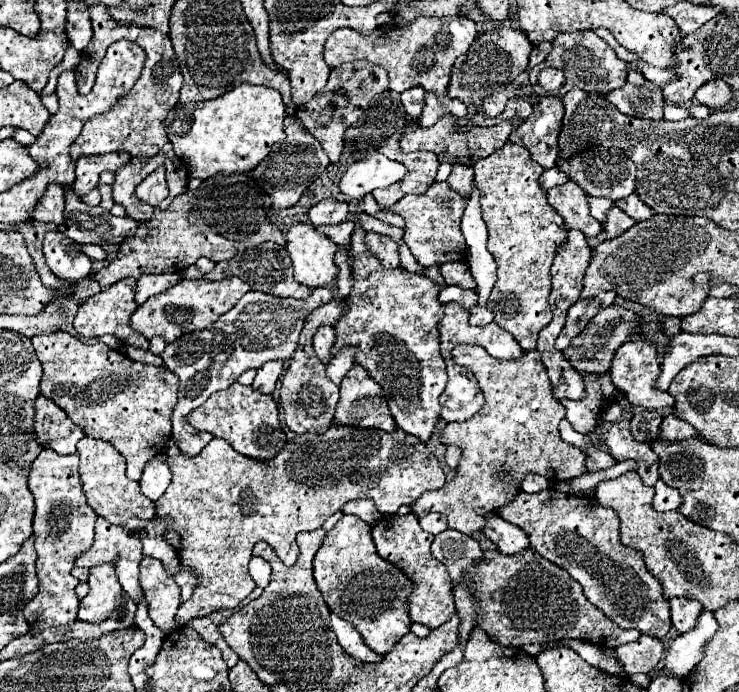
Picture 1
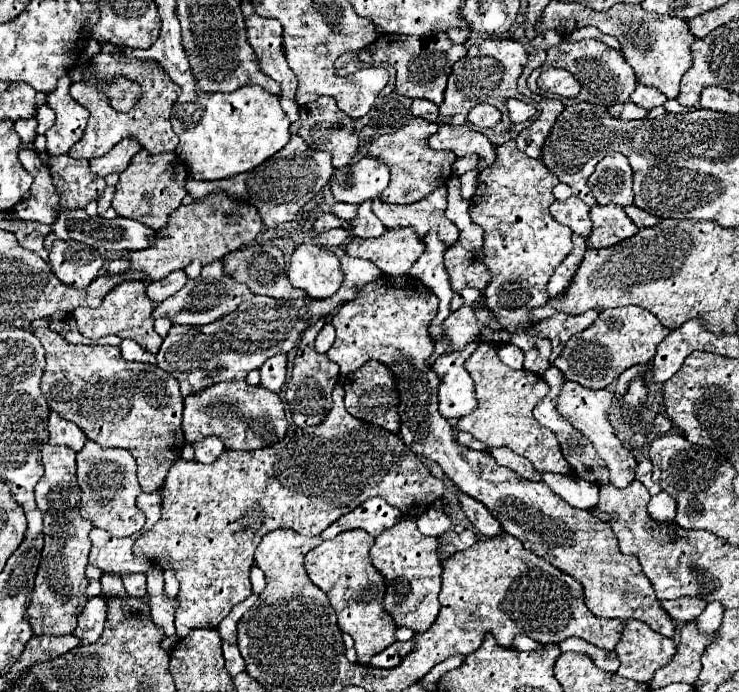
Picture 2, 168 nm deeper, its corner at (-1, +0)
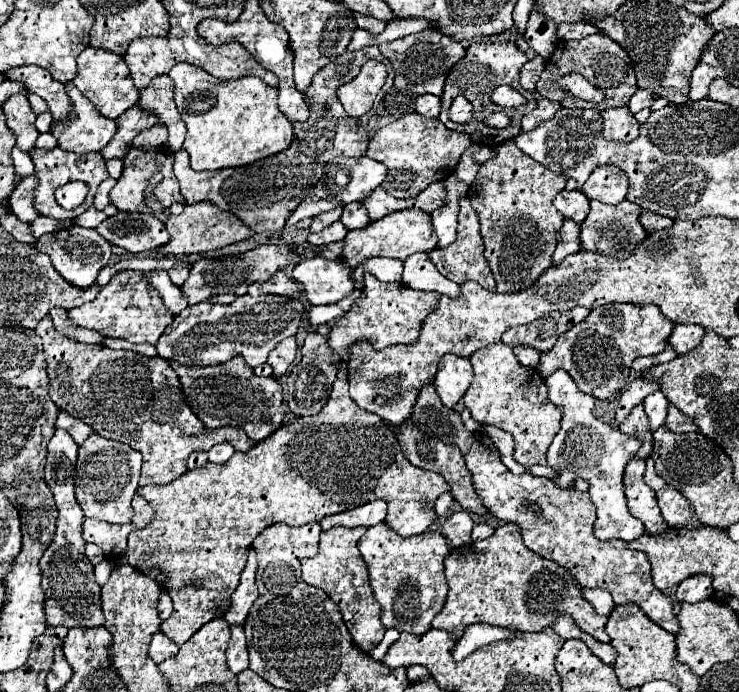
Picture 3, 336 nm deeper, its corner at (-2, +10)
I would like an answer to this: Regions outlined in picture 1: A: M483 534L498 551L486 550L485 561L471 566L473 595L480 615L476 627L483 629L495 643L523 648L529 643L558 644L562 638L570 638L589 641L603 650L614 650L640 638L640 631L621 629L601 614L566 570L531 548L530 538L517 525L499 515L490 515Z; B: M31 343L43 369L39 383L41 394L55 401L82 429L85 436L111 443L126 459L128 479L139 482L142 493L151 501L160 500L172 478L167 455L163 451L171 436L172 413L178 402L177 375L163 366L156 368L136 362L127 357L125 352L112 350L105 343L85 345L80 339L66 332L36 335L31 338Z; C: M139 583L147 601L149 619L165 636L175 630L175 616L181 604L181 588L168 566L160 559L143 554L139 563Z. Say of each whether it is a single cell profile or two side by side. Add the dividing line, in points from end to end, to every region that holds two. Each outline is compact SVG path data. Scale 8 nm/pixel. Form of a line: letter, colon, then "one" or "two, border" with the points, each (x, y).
A: two, border (530, 548), (514, 554), (498, 551)
B: two, border (162, 452), (156, 454), (144, 466), (138, 479), (139, 481)
C: one

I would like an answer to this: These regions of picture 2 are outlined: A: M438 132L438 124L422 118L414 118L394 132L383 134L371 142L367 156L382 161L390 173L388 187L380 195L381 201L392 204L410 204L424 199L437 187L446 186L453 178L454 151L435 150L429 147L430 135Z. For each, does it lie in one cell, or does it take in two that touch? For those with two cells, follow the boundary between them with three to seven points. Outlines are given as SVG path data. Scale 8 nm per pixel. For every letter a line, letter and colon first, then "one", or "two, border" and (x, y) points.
A: one

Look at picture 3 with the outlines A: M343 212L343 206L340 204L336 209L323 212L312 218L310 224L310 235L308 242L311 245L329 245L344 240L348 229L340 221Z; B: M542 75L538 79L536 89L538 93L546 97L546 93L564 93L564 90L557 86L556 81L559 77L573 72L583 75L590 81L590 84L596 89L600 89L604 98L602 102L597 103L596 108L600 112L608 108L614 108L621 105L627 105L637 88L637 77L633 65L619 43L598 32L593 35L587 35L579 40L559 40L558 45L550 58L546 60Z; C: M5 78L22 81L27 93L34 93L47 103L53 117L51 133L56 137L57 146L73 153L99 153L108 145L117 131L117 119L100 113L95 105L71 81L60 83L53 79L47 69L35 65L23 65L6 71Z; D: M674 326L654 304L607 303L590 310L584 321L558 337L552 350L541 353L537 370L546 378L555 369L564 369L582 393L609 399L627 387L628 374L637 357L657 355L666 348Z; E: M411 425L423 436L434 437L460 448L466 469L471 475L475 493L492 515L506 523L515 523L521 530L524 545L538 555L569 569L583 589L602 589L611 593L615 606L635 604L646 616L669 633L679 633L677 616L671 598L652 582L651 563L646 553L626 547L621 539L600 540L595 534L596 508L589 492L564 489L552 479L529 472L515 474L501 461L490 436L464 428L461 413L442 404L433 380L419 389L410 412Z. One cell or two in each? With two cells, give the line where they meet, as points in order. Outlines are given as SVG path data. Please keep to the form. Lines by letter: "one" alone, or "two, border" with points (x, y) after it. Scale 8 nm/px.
A: two, border (339, 220), (335, 220), (319, 231), (311, 232)
B: one
C: two, border (65, 84), (64, 91), (69, 96), (72, 108), (69, 117), (65, 121), (54, 123)
D: one
E: one

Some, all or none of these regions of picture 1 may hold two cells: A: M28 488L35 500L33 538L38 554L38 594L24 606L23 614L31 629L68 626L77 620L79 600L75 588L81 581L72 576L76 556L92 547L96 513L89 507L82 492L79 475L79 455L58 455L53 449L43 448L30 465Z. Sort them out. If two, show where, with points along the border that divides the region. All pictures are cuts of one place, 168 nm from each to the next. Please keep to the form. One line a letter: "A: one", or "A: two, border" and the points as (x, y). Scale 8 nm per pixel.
A: one

